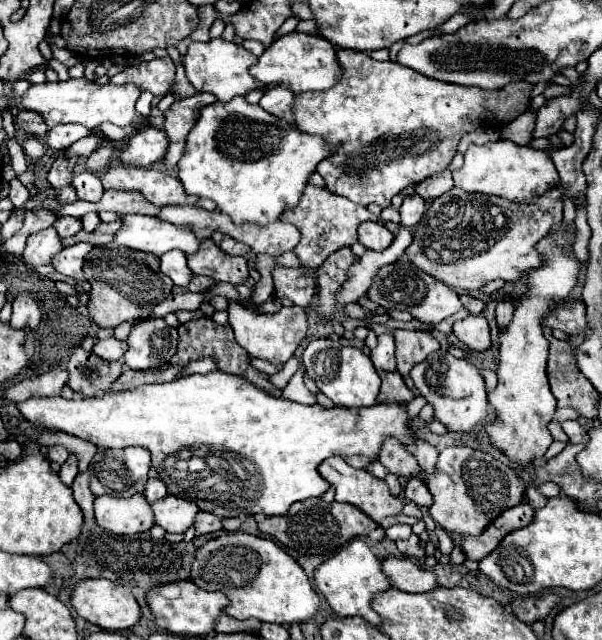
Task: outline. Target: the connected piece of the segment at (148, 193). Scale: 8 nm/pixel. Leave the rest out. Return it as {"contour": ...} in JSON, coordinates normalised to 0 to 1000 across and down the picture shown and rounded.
{"contour":[[[193,258],[173,270],[169,289],[176,295],[203,295],[203,298],[233,298],[243,314],[272,323],[272,320],[322,320],[329,314],[326,305],[312,305],[302,286],[256,264]]]}

